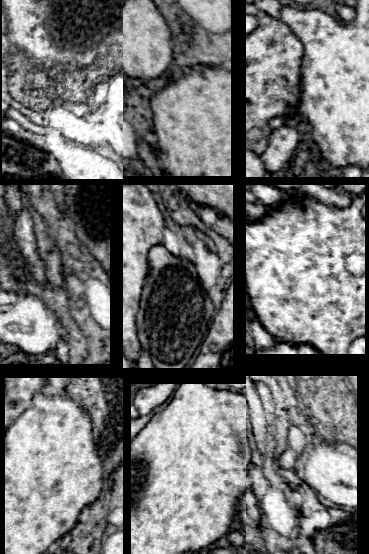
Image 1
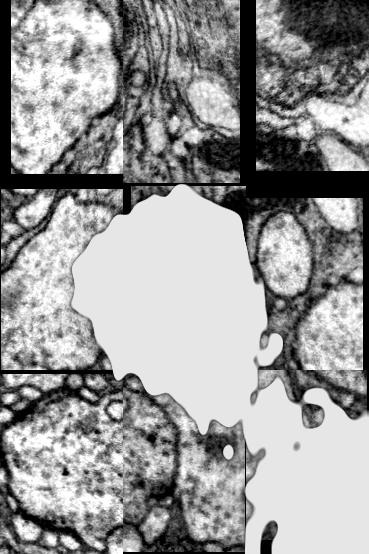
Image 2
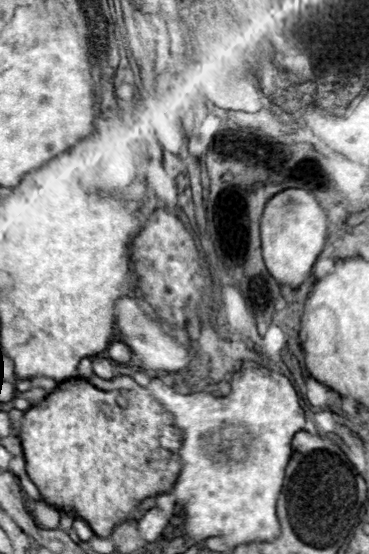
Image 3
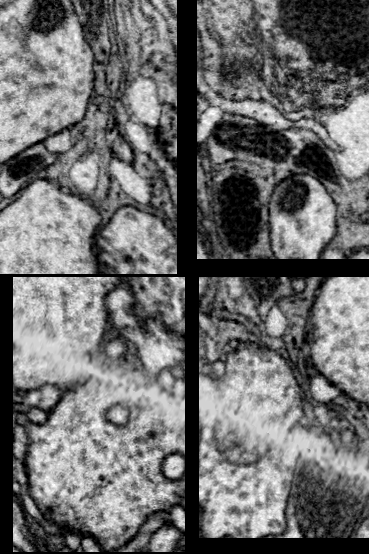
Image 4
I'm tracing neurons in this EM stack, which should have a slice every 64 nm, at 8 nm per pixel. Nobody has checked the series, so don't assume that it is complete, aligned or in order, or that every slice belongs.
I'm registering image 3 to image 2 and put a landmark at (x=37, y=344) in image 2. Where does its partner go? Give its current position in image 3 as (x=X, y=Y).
(x=46, y=329)

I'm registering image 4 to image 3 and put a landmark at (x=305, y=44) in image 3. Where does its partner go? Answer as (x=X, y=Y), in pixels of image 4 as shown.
(x=304, y=33)

